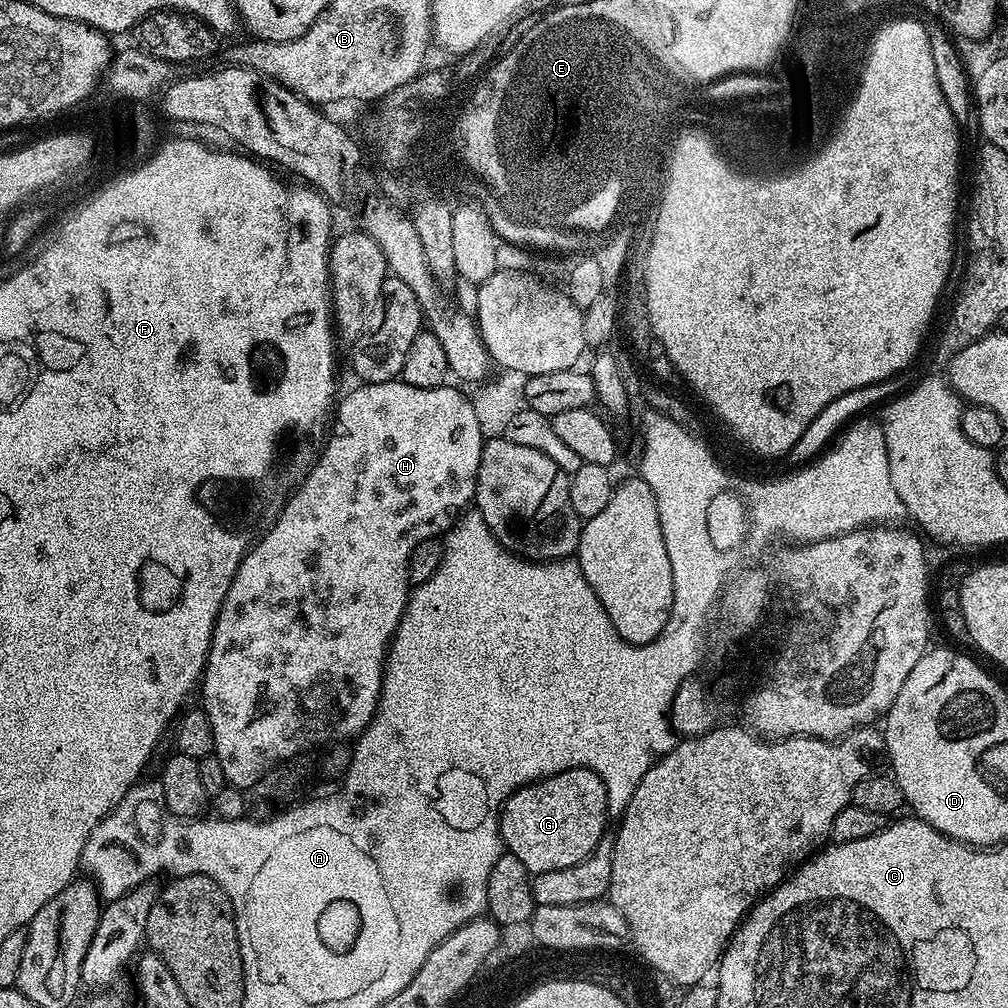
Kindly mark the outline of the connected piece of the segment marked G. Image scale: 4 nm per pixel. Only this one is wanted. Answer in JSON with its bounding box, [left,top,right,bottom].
[500,768,610,874]

